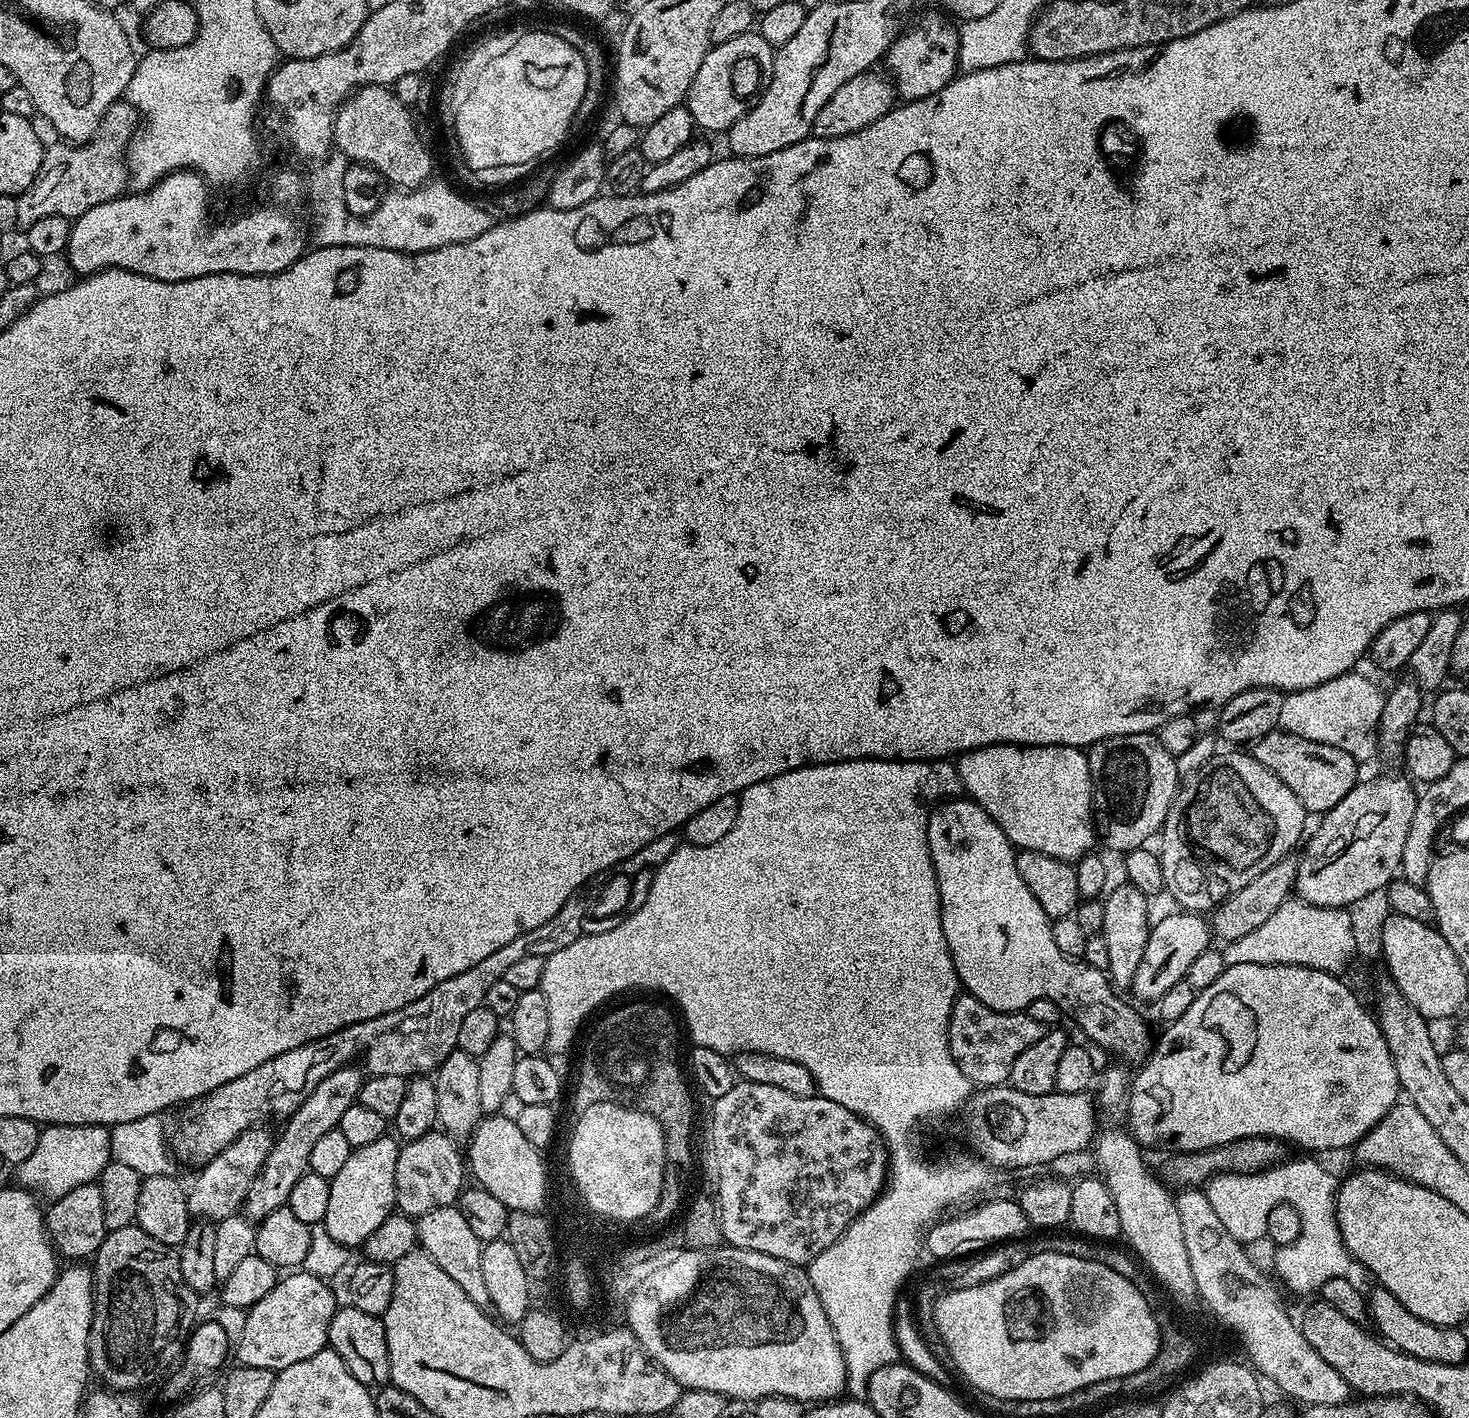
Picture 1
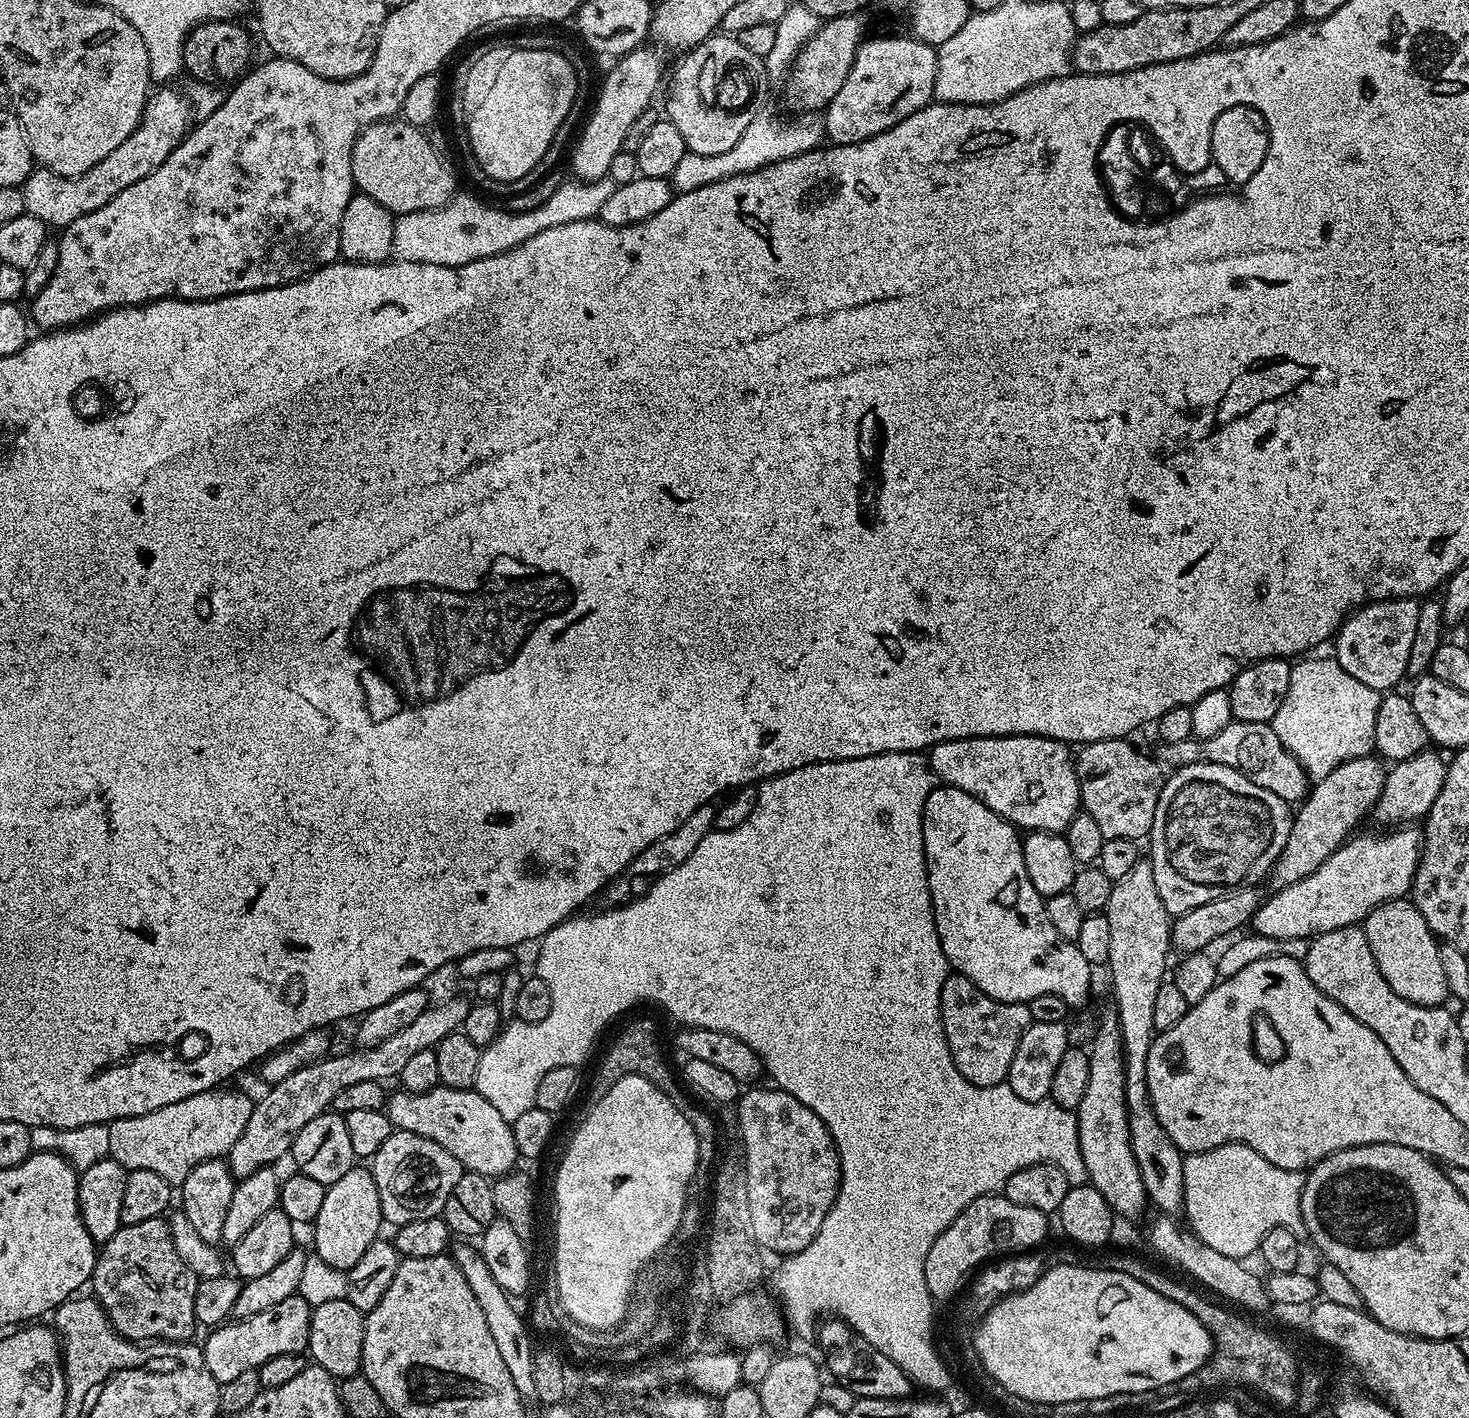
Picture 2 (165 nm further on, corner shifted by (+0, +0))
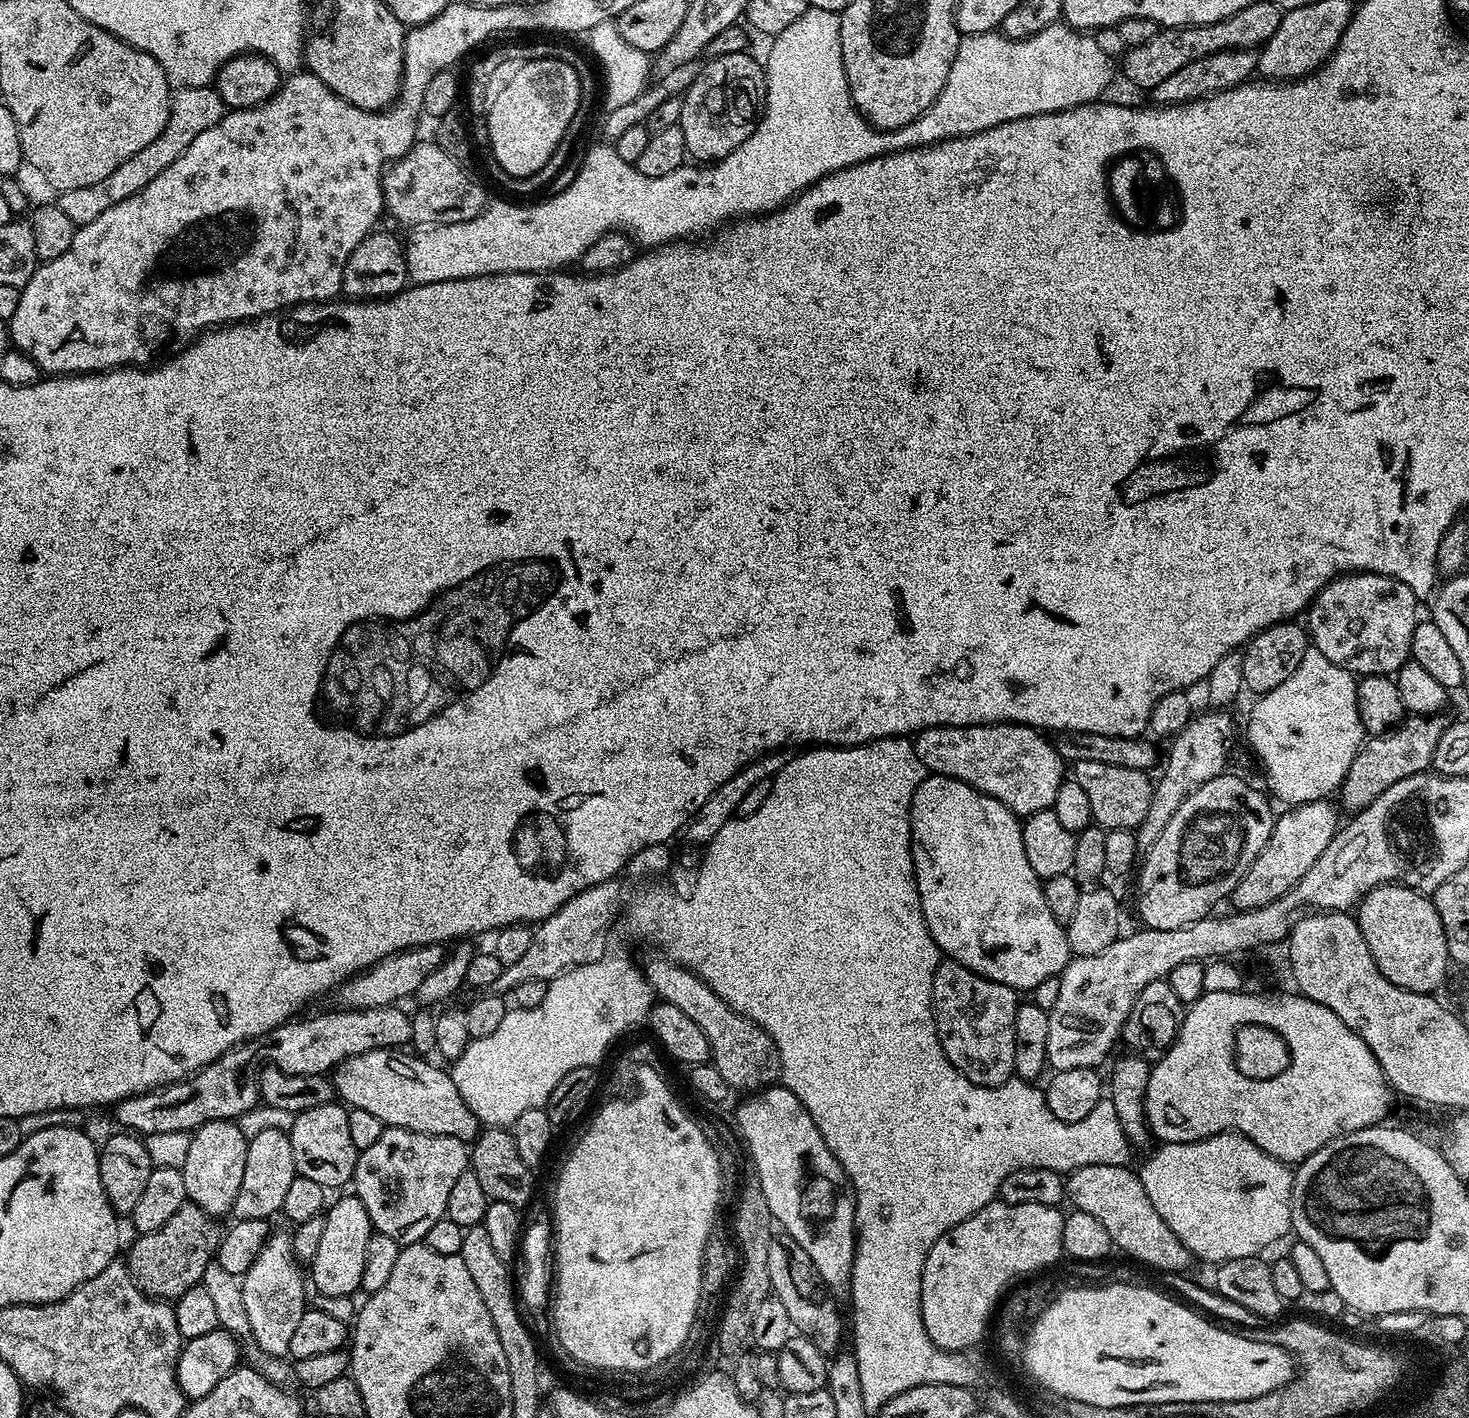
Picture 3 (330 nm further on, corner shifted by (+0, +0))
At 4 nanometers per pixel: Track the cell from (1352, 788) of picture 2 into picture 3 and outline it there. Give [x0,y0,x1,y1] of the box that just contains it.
[1338,714,1446,814]

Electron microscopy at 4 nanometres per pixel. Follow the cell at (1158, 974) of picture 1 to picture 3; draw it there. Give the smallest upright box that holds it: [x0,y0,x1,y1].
[1230,800,1338,912]

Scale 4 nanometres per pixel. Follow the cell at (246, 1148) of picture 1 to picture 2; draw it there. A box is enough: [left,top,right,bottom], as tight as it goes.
[226,998,470,1180]

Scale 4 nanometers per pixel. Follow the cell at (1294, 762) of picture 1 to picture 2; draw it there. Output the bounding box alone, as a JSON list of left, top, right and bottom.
[1158,719,1310,806]

